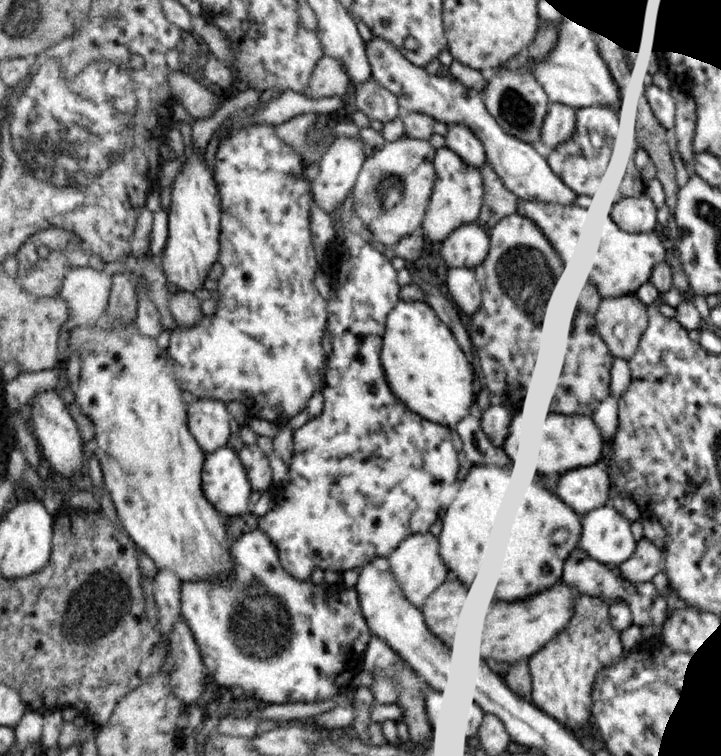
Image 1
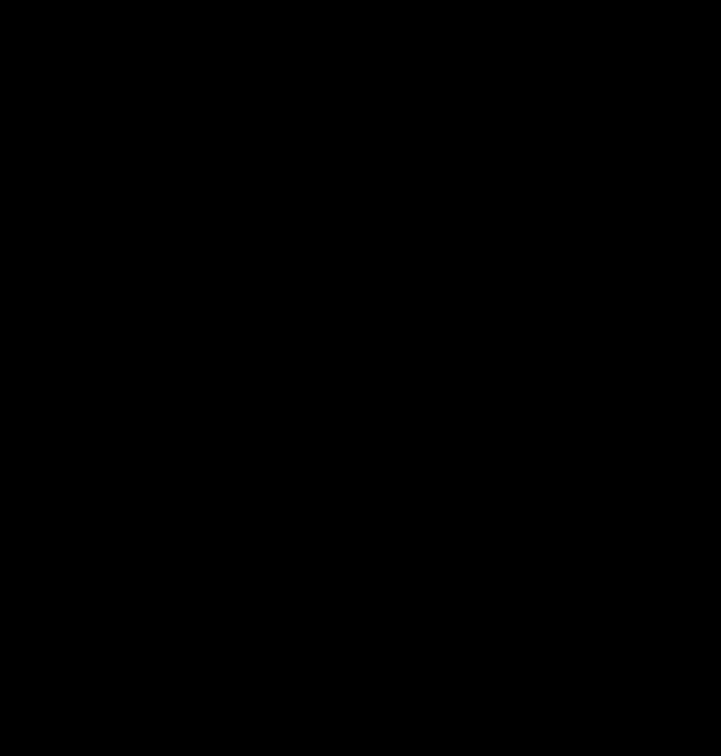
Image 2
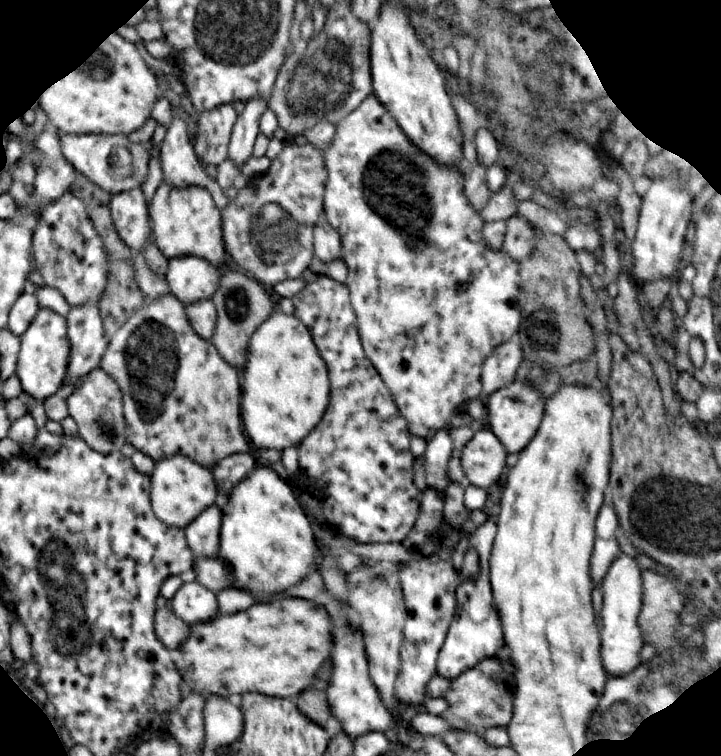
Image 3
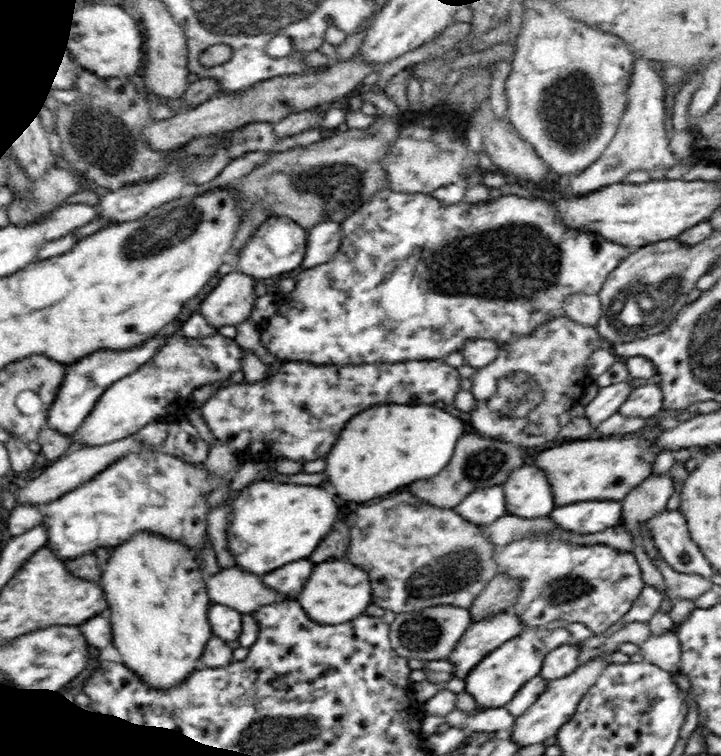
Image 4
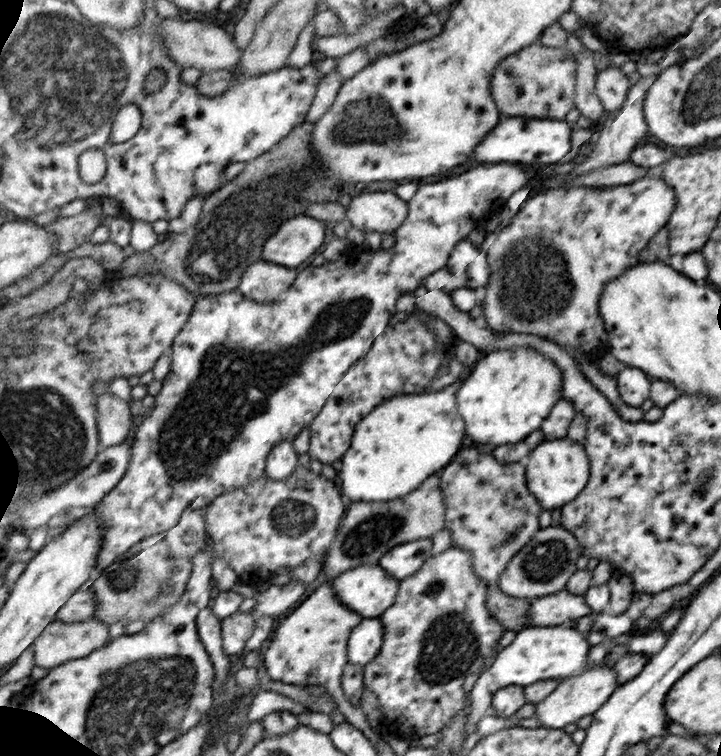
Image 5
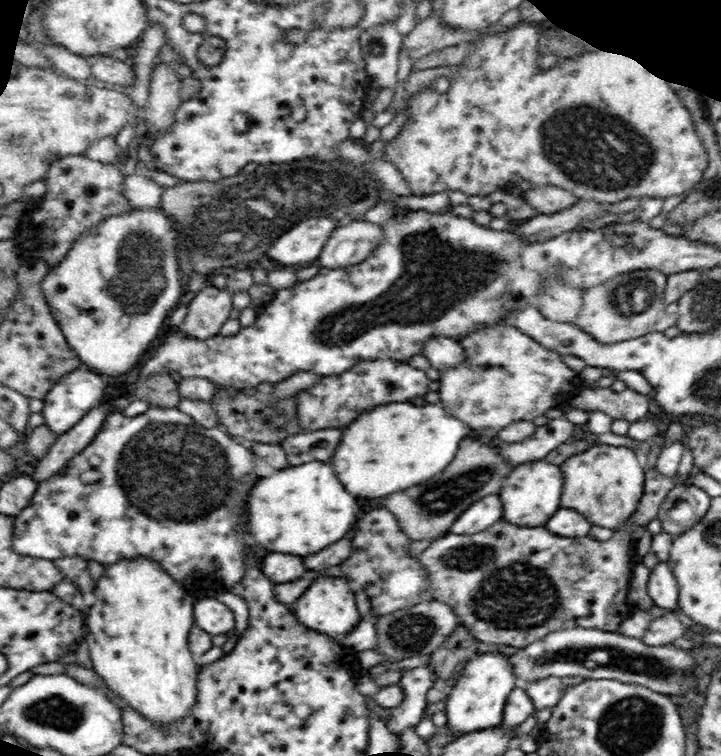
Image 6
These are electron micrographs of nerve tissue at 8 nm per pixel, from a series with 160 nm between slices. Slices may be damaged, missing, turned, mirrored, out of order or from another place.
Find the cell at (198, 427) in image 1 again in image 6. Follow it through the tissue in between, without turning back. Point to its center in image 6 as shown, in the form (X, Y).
(349, 243)

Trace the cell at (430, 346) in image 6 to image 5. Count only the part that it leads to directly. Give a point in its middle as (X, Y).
(282, 460)

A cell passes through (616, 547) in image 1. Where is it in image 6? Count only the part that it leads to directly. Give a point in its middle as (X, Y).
(211, 615)

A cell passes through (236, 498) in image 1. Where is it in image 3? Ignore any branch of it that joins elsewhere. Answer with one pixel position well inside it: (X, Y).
(515, 410)

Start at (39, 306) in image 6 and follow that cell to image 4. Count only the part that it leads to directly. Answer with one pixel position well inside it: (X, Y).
(37, 372)

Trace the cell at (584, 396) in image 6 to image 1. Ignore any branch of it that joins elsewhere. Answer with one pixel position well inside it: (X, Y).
(524, 171)

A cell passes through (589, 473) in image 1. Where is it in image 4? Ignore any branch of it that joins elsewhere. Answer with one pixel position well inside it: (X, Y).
(289, 578)

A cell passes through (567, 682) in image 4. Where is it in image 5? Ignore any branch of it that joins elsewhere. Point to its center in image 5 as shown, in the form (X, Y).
(577, 696)

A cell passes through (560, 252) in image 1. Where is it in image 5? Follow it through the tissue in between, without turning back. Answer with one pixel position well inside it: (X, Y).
(537, 654)

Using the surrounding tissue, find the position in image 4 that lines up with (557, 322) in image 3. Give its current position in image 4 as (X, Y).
(332, 175)

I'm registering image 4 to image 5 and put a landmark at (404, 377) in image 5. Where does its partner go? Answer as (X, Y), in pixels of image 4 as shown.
(330, 420)

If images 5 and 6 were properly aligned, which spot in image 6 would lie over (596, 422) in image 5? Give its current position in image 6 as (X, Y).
(258, 602)

